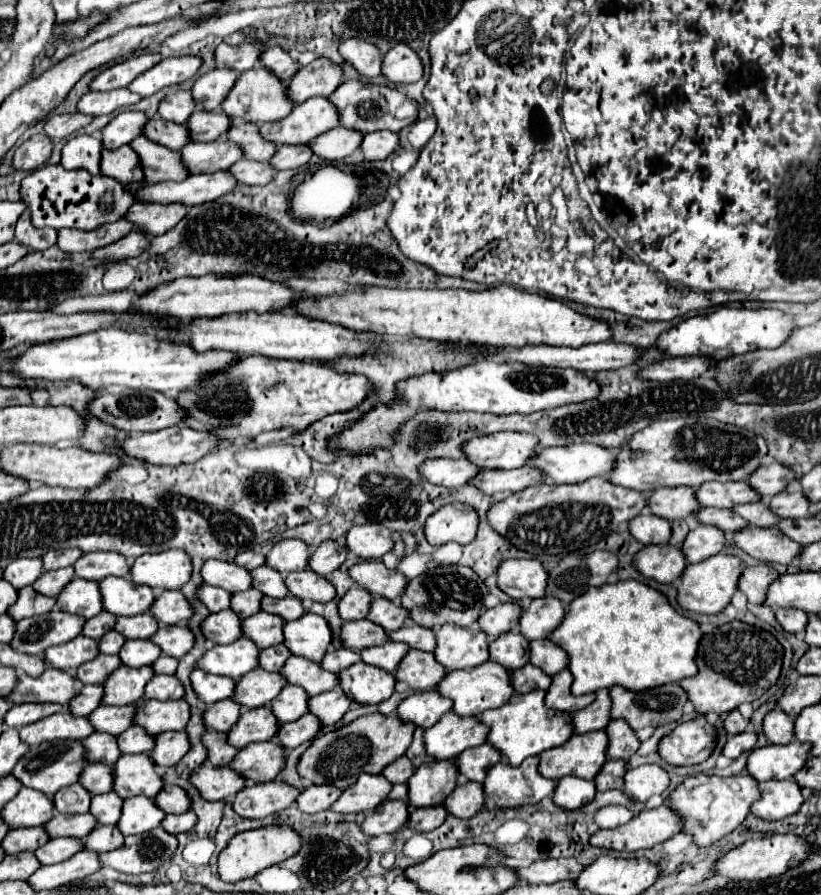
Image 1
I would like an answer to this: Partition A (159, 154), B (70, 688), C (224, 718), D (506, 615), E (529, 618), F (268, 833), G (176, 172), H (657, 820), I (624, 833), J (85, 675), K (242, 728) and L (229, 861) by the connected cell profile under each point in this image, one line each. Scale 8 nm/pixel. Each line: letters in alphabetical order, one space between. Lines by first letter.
A G
B
C
D
E
F L
H I
J
K

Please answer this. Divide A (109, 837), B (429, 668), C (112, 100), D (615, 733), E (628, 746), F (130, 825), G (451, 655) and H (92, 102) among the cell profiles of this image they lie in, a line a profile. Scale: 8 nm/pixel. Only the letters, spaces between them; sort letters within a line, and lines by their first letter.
A
B
C H
D E
F
G

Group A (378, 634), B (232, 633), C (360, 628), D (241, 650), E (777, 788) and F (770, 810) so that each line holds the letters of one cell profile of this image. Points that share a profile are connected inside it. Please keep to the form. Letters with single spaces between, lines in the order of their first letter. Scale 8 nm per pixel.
A C
B
D
E F

